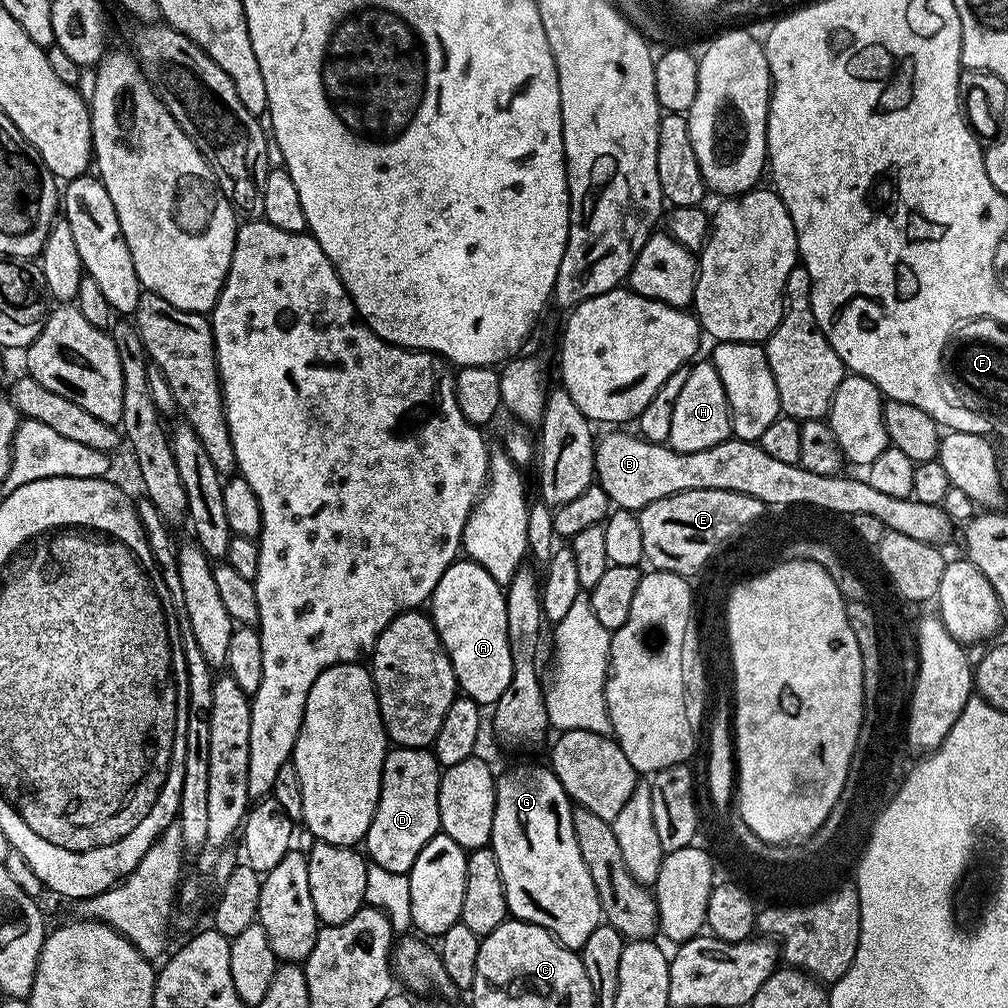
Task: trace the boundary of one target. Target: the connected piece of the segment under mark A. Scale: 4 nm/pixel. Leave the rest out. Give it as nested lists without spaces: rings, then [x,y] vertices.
[[[467,558],[452,561],[430,597],[432,624],[454,666],[459,691],[481,706],[496,704],[512,676],[506,602],[502,585],[494,582],[478,562]]]

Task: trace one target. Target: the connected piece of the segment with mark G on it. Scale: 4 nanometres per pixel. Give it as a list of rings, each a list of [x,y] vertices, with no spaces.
[[[516,764],[496,776],[490,847],[498,858],[509,913],[515,919],[542,926],[567,948],[579,950],[602,917],[594,878],[590,878],[578,851],[578,838],[574,838],[573,807],[551,767]]]

